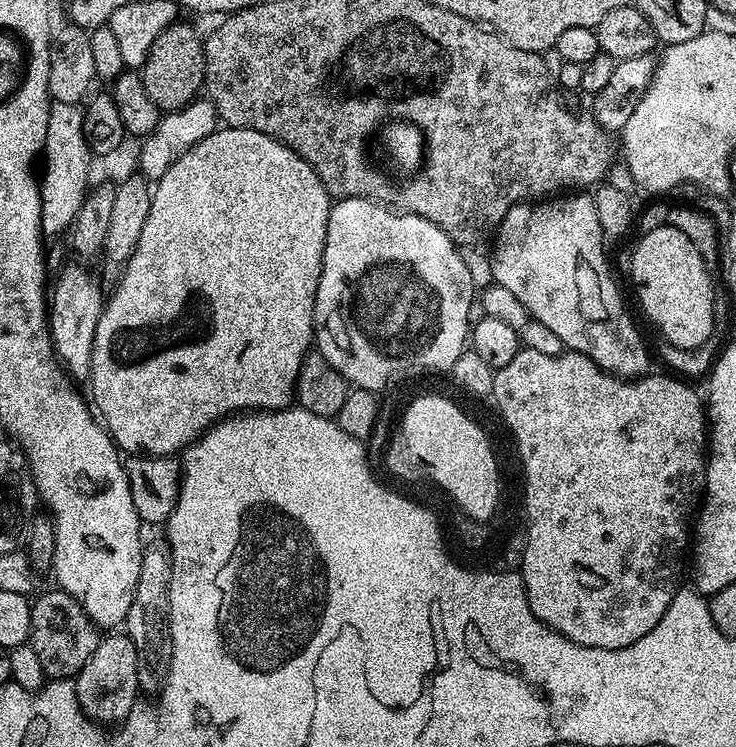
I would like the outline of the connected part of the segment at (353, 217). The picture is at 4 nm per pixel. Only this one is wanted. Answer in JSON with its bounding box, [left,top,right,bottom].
[312,198,474,393]

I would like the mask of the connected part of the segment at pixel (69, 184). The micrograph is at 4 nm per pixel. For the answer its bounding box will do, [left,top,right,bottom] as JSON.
[39,102,94,237]

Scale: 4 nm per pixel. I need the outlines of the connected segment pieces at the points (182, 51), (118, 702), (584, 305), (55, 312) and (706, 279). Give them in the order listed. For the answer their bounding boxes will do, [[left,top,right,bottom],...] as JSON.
[[140,22,204,113],[74,634,138,726],[490,194,649,378],[48,263,106,381],[632,224,716,348]]

